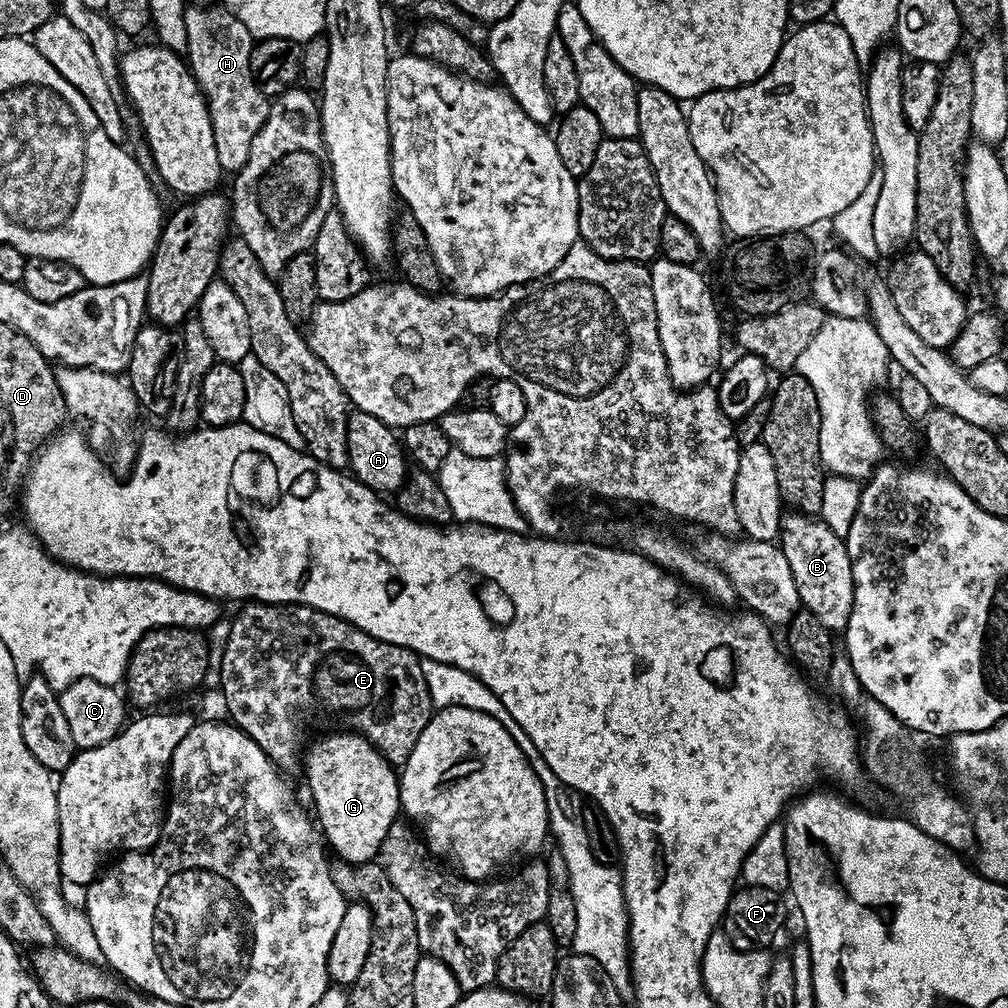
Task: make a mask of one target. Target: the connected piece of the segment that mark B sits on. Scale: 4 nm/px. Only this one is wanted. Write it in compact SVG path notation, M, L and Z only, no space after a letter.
M792 510L781 519L778 543L786 554L786 562L790 562L790 574L794 574L801 605L831 633L843 633L850 622L850 610L854 606L853 561L845 537L834 534L821 519Z

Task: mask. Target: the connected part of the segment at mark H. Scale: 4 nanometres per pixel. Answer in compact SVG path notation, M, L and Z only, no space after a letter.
M185 7L186 63L208 104L214 145L223 171L235 174L250 158L250 146L268 117L269 97L262 95L250 74L250 50L254 39L232 9Z

